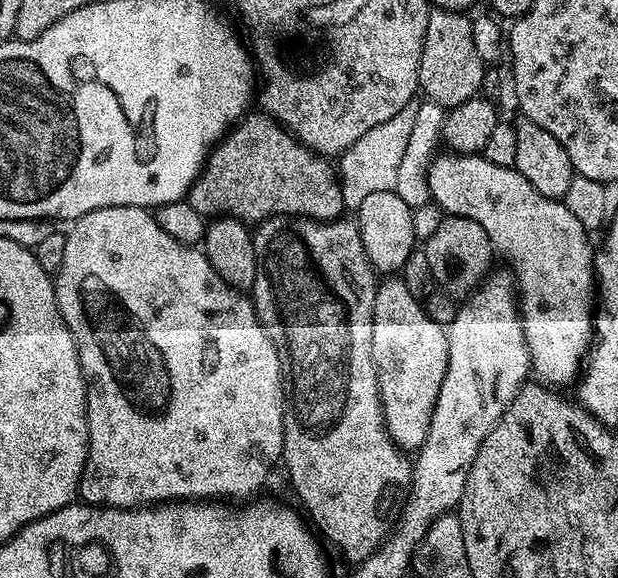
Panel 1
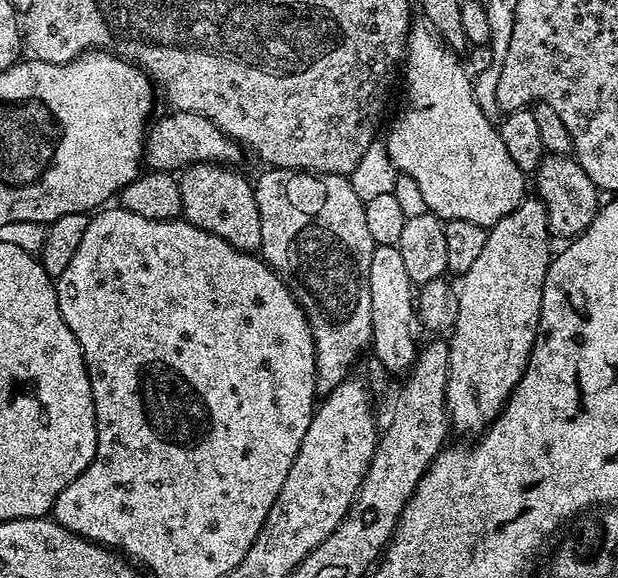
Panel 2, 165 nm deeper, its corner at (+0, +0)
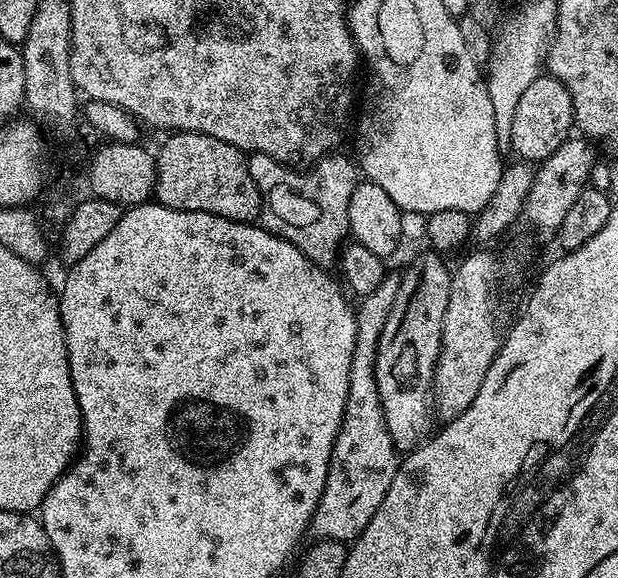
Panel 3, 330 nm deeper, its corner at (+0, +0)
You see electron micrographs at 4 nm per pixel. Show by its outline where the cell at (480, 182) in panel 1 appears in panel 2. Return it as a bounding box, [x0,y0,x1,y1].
[386,22,526,229]

